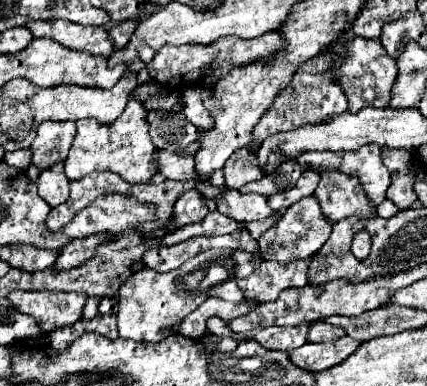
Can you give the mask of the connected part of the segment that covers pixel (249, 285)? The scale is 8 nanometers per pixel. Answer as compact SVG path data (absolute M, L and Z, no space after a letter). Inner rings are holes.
M311 257L295 259L291 263L263 261L249 277L239 279L237 283L245 299L257 299L263 303L275 301L283 289L301 289L307 285L309 263Z

